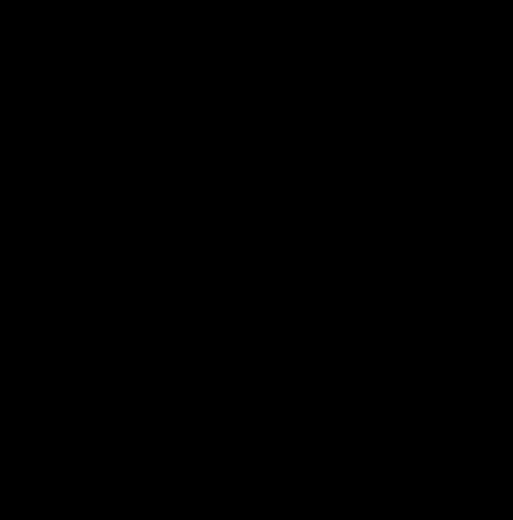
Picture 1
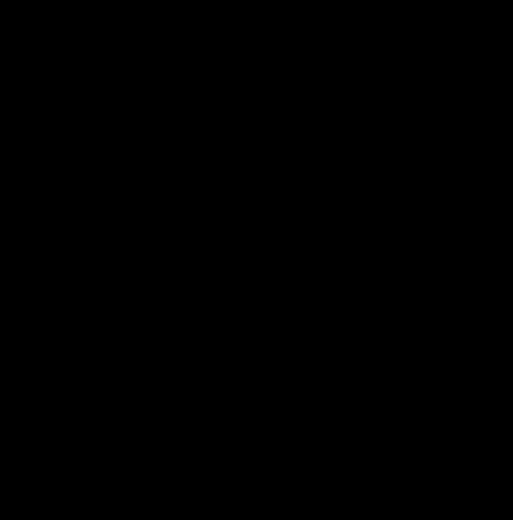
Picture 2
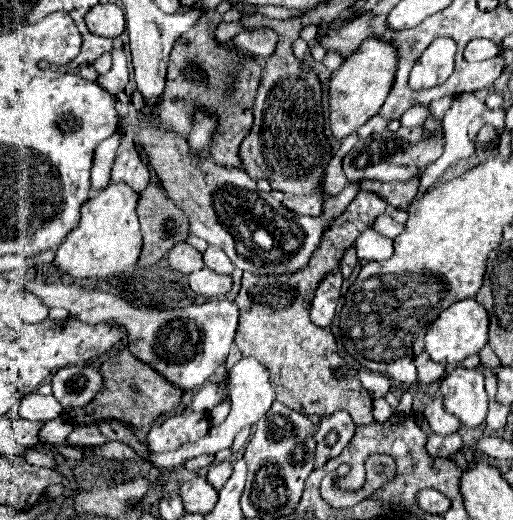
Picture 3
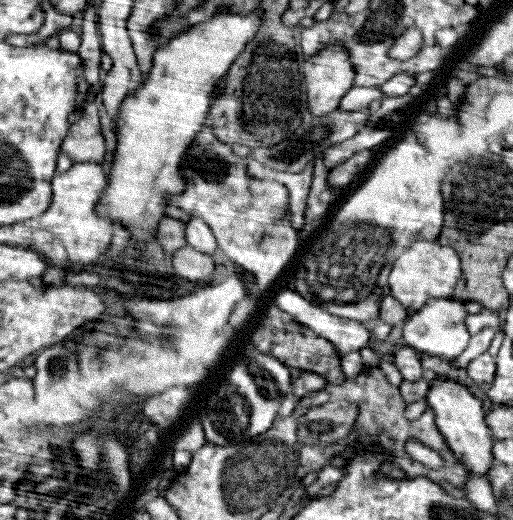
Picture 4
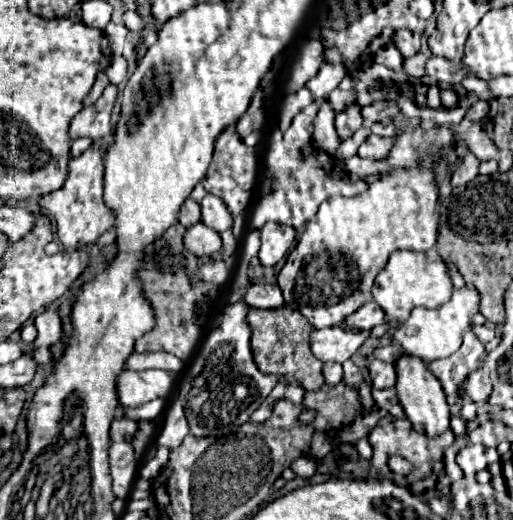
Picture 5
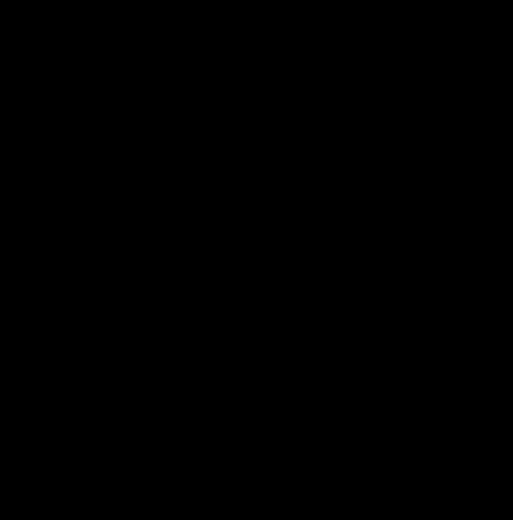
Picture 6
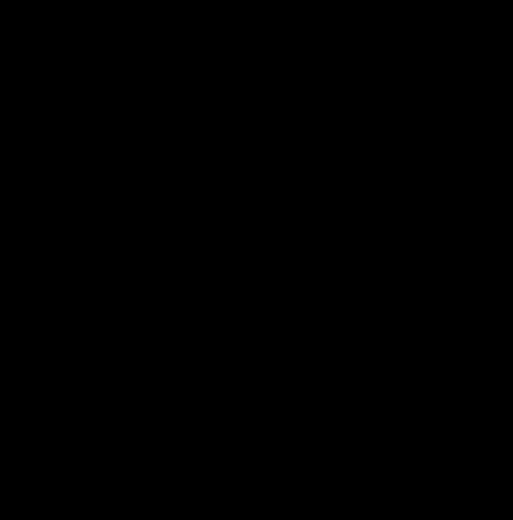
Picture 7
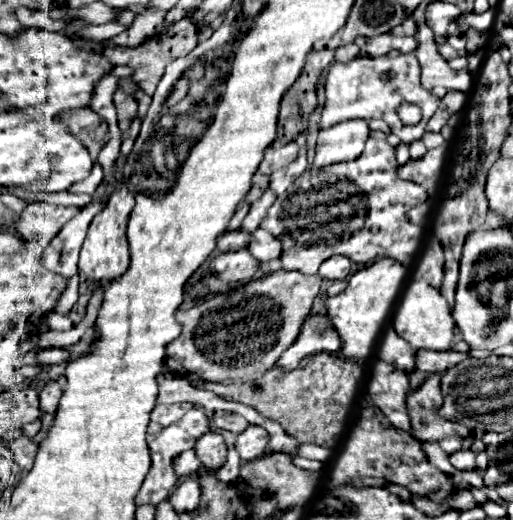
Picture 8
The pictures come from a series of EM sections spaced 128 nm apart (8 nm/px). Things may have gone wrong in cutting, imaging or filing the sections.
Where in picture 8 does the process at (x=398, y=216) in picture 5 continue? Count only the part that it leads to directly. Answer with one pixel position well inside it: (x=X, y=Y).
(x=377, y=303)

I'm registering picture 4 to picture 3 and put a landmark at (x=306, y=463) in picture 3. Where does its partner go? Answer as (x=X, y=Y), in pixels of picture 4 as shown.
(x=272, y=407)

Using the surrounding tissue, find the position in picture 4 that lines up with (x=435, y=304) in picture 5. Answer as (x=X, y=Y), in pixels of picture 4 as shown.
(x=445, y=292)

